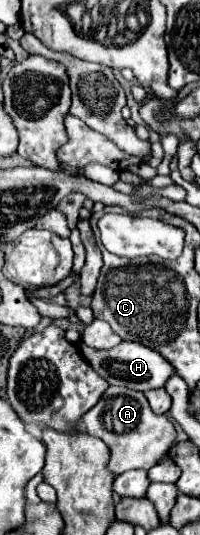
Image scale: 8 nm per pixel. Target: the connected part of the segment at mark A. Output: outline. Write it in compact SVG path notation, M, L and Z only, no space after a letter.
M108 387L108 391L100 397L100 403L82 415L82 423L90 435L100 437L108 445L108 469L114 475L130 469L150 469L168 453L168 447L172 447L176 439L172 421L166 415L156 415L150 409L144 393L126 387Z

